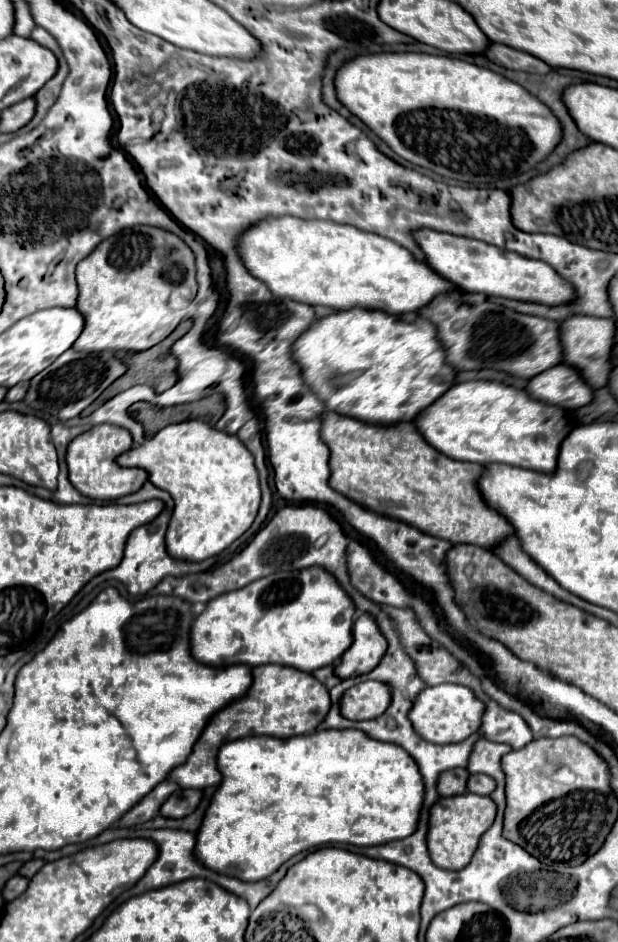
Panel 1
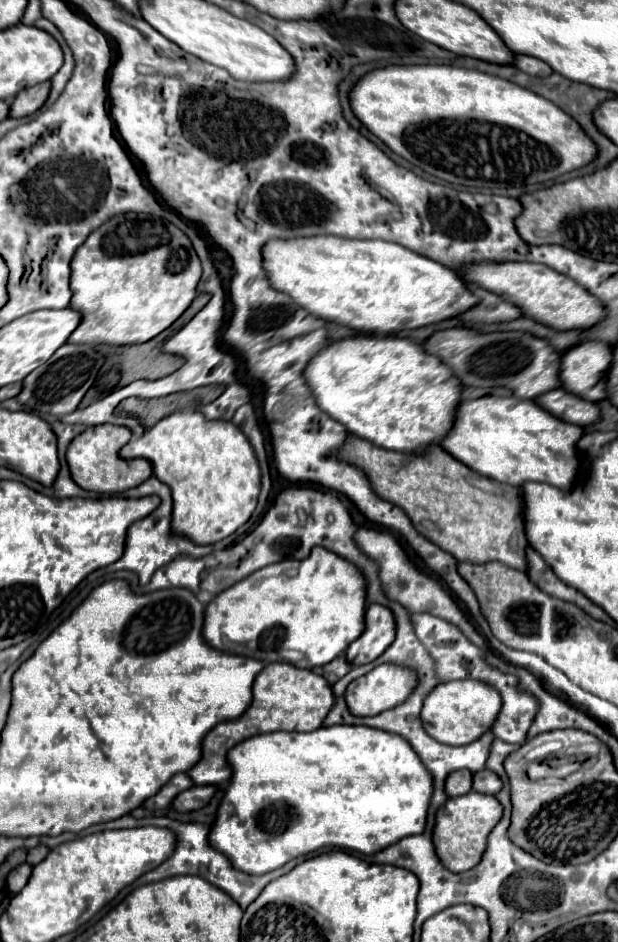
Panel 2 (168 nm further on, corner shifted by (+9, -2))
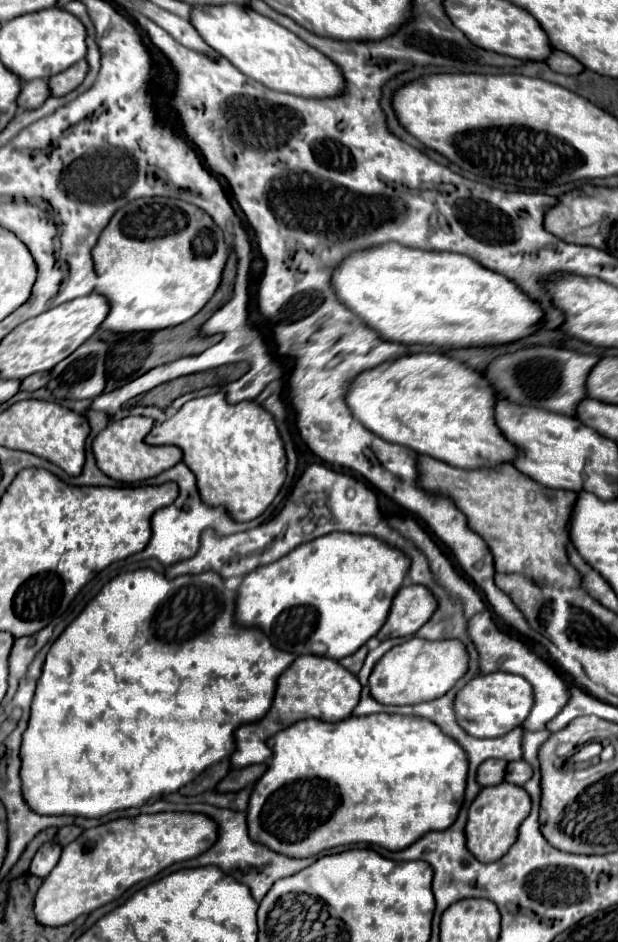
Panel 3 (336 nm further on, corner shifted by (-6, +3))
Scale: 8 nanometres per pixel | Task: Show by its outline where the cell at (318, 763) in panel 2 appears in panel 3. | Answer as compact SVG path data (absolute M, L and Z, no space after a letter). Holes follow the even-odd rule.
M352 715L334 723L300 719L276 733L268 747L272 747L274 757L250 797L248 831L254 841L288 857L310 857L350 843L370 843L388 851L400 851L428 831L448 829L464 803L466 751L452 737L444 735L436 723L418 715Z

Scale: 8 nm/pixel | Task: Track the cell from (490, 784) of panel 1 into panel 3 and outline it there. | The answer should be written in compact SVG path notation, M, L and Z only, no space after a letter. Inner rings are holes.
M520 759L520 761L512 761L512 763L508 765L506 781L516 783L516 785L524 785L530 777L532 777L532 767L530 767L524 759Z

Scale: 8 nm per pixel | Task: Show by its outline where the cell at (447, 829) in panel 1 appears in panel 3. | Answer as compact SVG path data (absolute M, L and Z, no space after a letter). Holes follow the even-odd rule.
M502 781L500 785L484 787L468 811L466 839L470 853L482 863L498 861L502 855L508 853L508 849L516 841L518 827L530 815L530 809L532 809L532 801L524 787L518 787L508 781Z

